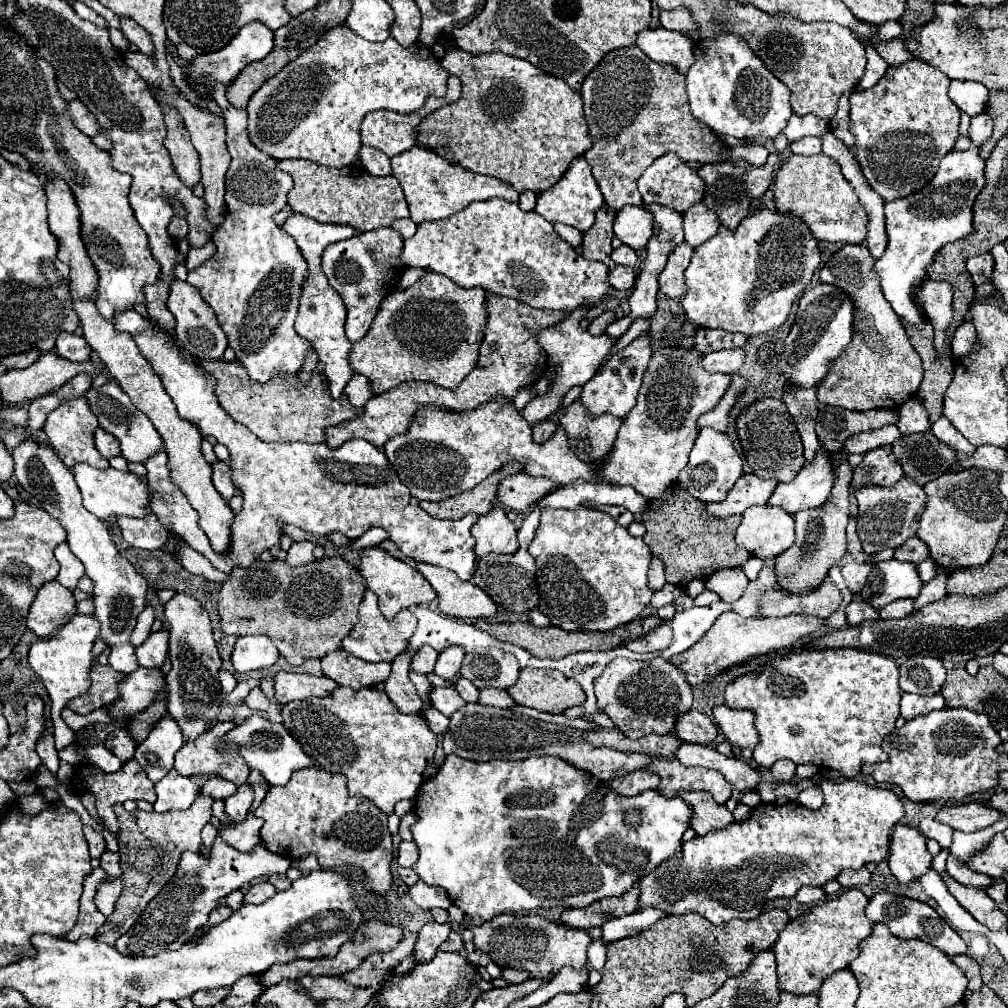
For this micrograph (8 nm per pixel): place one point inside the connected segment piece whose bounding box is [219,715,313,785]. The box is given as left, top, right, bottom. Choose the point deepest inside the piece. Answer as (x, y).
(269, 748)

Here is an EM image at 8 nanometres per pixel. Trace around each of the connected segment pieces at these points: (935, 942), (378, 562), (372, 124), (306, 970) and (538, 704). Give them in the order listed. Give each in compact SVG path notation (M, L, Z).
M877 893L869 901L869 917L873 923L885 923L891 929L891 933L899 939L921 939L921 941L941 949L949 957L965 953L965 941L927 903L907 899L907 897L897 897L891 893Z
M373 545L373 547L367 547L361 551L361 563L357 569L365 581L365 587L377 595L379 609L385 619L393 619L401 609L423 605L423 603L429 603L435 599L435 591L431 589L429 581L415 567L389 555L379 545Z
M451 75L447 81L446 96L443 99L430 96L417 113L409 113L409 115L399 115L395 111L373 111L373 113L369 113L361 123L361 141L363 141L363 145L371 145L375 149L381 149L387 157L395 157L395 155L411 149L415 145L415 133L417 133L417 125L421 123L421 119L435 111L435 109L459 99L461 92L460 80Z
M367 921L363 923L359 929L357 929L357 935L353 939L349 939L345 945L341 945L339 953L335 957L323 957L323 959L295 959L291 963L283 963L283 965L273 965L271 969L267 969L261 977L259 977L259 983L263 987L273 987L285 979L299 979L303 975L341 975L341 973L347 973L347 971L353 971L361 961L363 957L371 955L371 953L379 953L379 951L389 951L393 949L399 941L401 941L401 935L403 935L403 929L399 927L393 927L393 925L387 925L387 923L381 923L381 921Z
M521 669L519 679L513 687L507 689L509 695L525 707L537 709L537 711L545 711L545 713L563 713L569 707L575 705L583 705L585 703L585 693L581 689L581 685L569 677L565 677L561 671L553 671L553 669Z

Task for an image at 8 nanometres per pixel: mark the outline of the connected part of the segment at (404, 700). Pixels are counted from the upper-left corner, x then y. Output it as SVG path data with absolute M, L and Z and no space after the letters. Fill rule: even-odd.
M403 651L393 659L391 675L385 681L385 693L401 713L419 713L423 701L409 679L409 663L411 655L407 651Z

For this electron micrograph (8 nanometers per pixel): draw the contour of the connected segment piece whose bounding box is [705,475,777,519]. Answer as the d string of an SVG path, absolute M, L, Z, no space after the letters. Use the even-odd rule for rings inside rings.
M743 475L733 489L727 493L727 499L721 503L709 503L707 505L707 513L717 517L717 519L725 519L729 515L735 513L743 513L747 507L751 505L765 505L775 489L777 481L765 481L757 475Z

